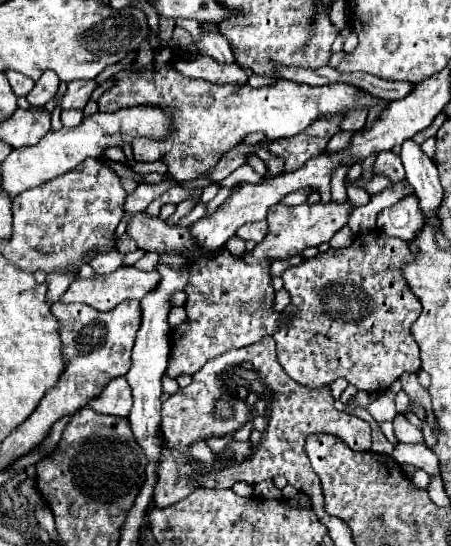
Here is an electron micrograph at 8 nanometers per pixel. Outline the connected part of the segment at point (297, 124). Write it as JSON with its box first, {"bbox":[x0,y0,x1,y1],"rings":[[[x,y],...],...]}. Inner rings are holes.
{"bbox":[98,64,388,182],"rings":[[[166,64],[160,72],[154,72],[152,66],[138,74],[132,70],[132,66],[128,66],[118,74],[118,84],[110,88],[102,100],[98,100],[100,110],[118,110],[120,106],[116,102],[116,94],[122,90],[130,90],[130,104],[156,104],[174,118],[176,132],[168,140],[152,142],[148,138],[138,138],[132,144],[132,152],[136,162],[164,162],[176,182],[194,180],[198,174],[206,174],[226,152],[242,144],[244,138],[252,132],[264,132],[270,140],[290,138],[320,118],[346,116],[350,110],[356,110],[356,106],[364,110],[370,110],[380,102],[388,106],[386,100],[376,98],[352,84],[336,82],[314,88],[308,84],[278,79],[274,86],[262,88],[232,84],[220,86],[206,80],[186,78],[178,74],[170,64]]]}

